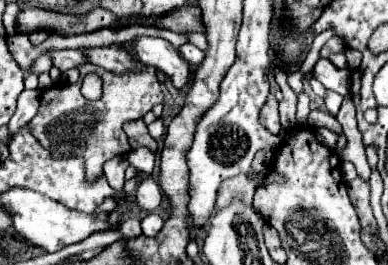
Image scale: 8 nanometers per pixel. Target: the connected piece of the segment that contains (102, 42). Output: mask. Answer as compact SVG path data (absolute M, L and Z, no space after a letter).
M135 24L120 30L104 28L98 31L80 35L52 35L45 40L46 45L48 45L48 49L44 49L44 53L42 54L45 54L46 51L50 49L82 49L99 46L110 46L112 44L121 44L123 42L130 41L134 37L140 35L161 37L169 41L176 49L188 42L188 38L184 34L176 33L174 31L170 31L169 29L159 28L156 26Z

